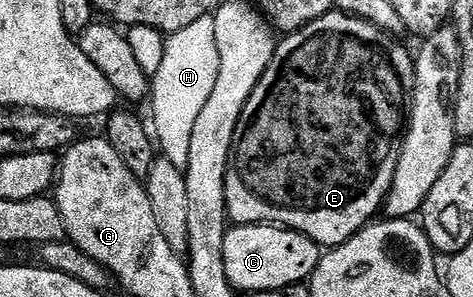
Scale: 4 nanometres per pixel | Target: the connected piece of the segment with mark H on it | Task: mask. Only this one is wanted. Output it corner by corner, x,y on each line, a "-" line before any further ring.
211,16
194,20
194,24
182,28
182,32
167,35
166,56
162,56
162,65
150,78
150,126
159,153
179,170
187,170
190,164
190,135
206,100
210,100
210,92
214,92
219,67
218,40
214,36

